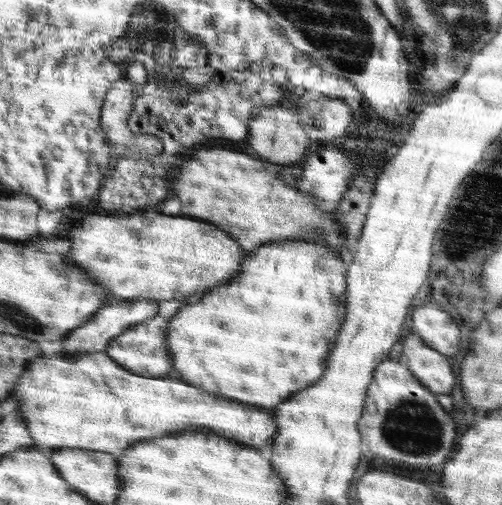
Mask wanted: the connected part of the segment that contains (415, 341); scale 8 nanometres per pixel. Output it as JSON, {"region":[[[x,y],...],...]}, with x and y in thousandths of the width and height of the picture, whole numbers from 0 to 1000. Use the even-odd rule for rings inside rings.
{"region":[[[831,659],[817,661],[803,677],[803,717],[857,774],[894,782],[910,749],[890,705],[849,681]]]}

